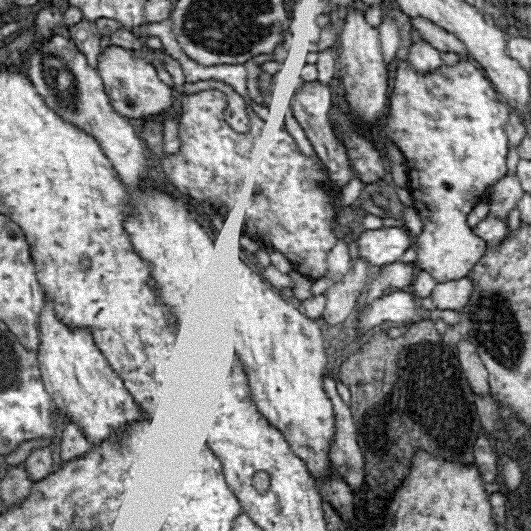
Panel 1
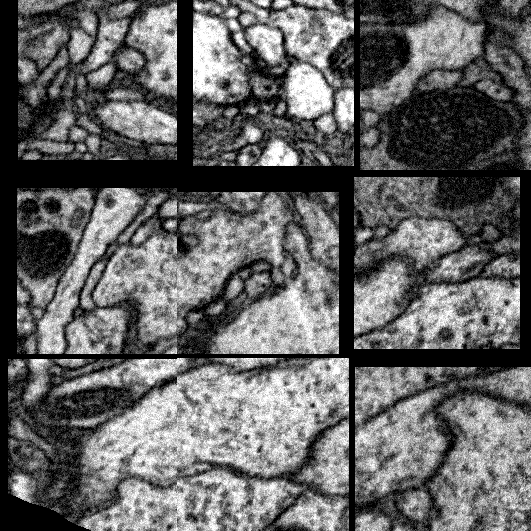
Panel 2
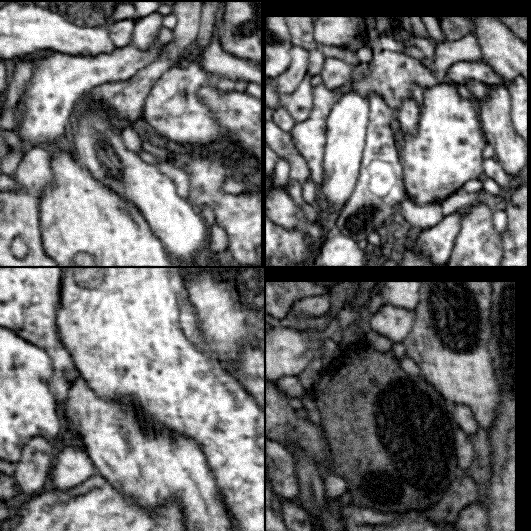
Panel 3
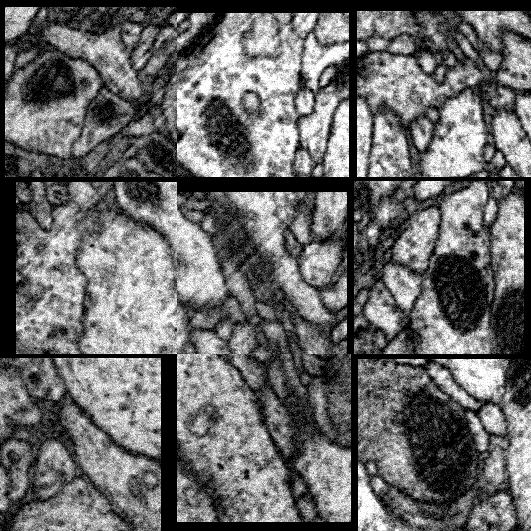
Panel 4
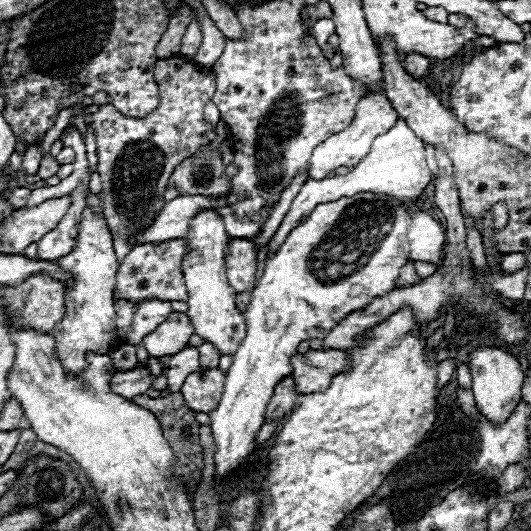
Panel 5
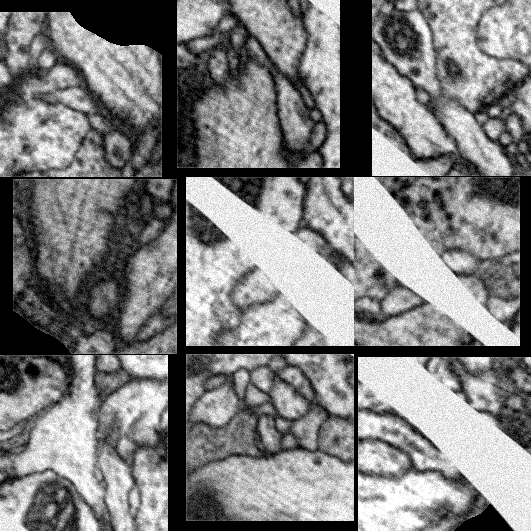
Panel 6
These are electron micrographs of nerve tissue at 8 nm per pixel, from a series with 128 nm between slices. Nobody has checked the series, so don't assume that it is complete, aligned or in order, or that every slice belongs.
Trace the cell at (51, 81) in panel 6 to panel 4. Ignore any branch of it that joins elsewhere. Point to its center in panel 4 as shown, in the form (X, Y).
(247, 160)

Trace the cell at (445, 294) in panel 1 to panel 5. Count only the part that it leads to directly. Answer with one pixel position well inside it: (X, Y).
(148, 315)

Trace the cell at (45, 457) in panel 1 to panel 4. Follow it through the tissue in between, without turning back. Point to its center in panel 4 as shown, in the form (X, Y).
(16, 456)

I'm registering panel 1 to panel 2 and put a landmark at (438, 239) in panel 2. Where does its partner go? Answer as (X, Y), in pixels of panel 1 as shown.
(342, 445)

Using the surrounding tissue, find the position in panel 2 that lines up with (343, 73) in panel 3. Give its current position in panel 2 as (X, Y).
(99, 121)

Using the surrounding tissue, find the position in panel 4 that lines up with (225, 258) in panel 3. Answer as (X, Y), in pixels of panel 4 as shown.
(222, 271)

